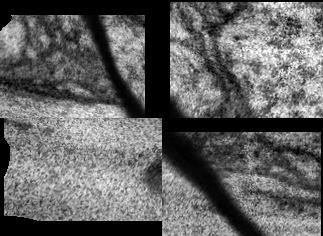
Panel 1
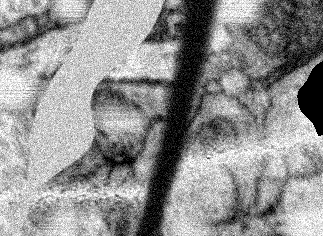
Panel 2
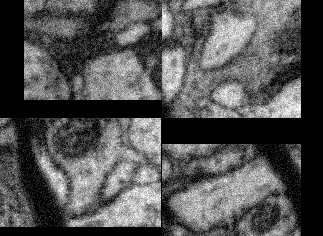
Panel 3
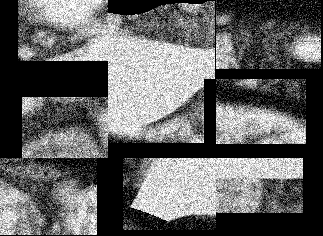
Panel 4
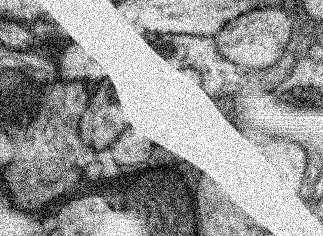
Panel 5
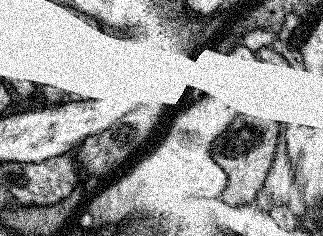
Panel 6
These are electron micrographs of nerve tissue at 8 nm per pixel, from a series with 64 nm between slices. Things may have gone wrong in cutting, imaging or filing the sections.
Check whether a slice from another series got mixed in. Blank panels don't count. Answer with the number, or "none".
1

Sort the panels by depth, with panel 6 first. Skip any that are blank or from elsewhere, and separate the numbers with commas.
6, 4, 3, 2, 5

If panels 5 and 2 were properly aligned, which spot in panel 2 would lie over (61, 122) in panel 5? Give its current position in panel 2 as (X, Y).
(12, 120)

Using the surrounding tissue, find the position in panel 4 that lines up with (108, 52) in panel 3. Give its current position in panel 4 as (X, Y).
(89, 184)

